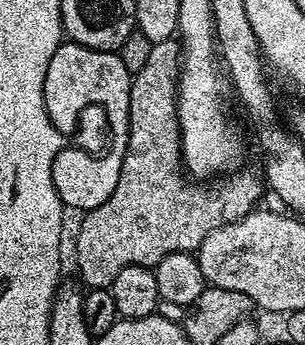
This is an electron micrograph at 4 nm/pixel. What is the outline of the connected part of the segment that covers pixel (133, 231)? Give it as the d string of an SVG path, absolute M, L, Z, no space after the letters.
M176 40L164 41L158 45L154 44L151 47L151 55L147 58L147 63L143 67L143 71L132 74L129 82L129 94L131 95L131 103L129 104L129 142L123 155L123 167L119 171L119 183L115 183L115 191L111 191L111 199L107 199L107 203L99 203L99 207L88 210L82 216L85 218L82 219L81 226L77 229L77 269L81 272L81 277L86 281L86 286L89 289L110 288L115 275L119 275L119 271L123 271L123 267L131 267L132 265L155 267L163 259L167 259L167 255L171 255L172 253L193 253L201 246L203 239L207 239L207 235L211 235L211 231L215 231L227 223L235 223L258 208L259 202L257 200L261 197L261 189L263 193L263 181L258 174L256 177L253 173L233 171L228 175L222 176L220 179L214 180L212 184L194 183L187 176L181 160L181 128L177 122L177 78L181 76L182 60L182 46Z

